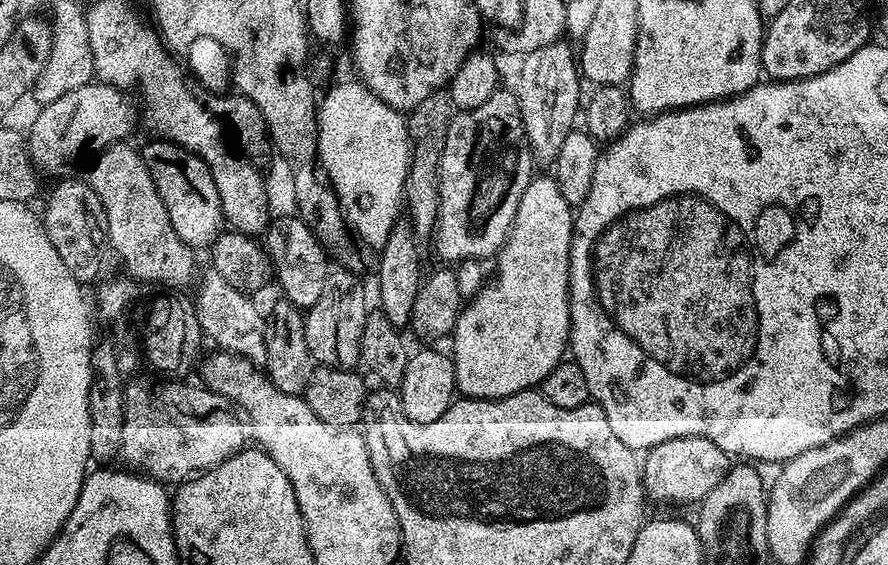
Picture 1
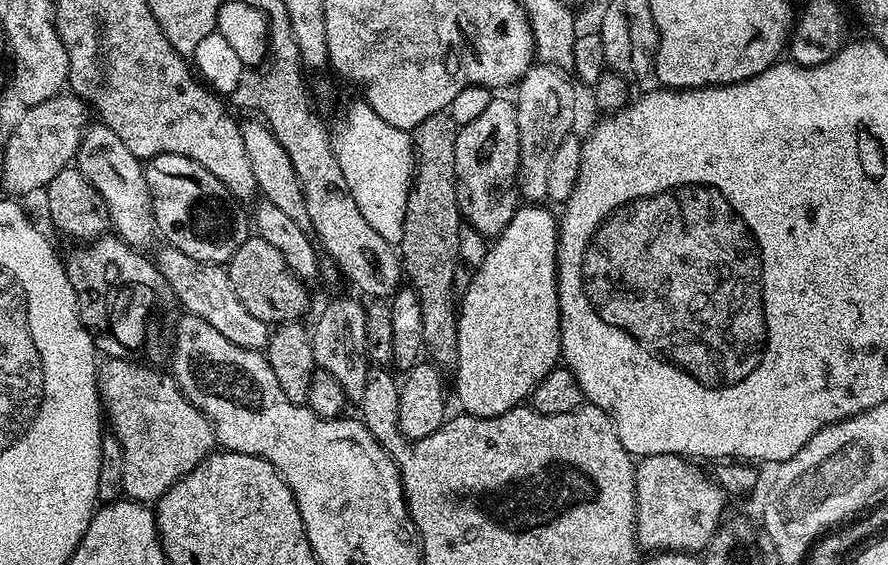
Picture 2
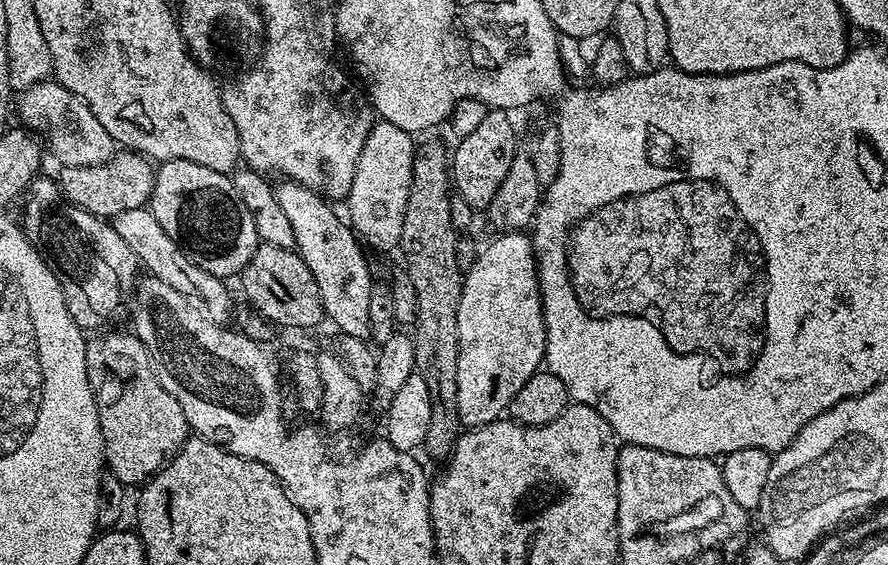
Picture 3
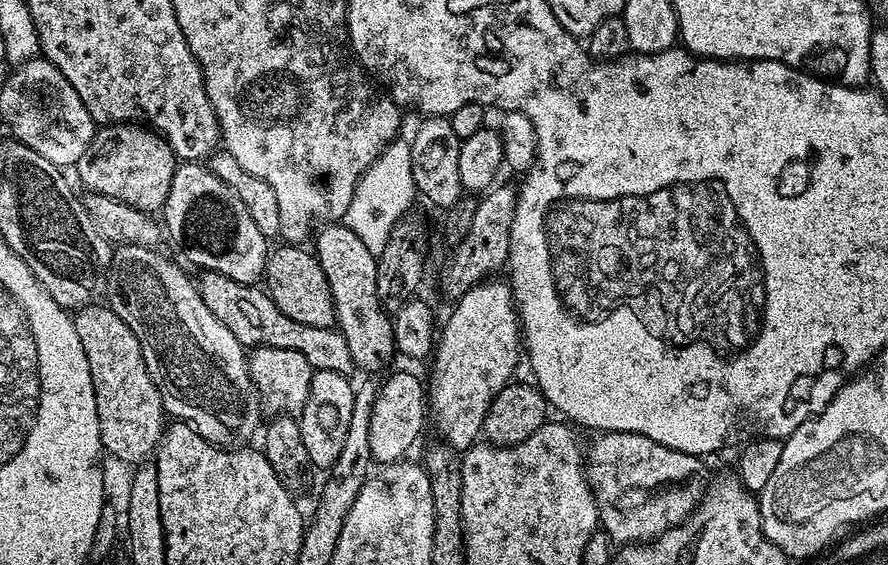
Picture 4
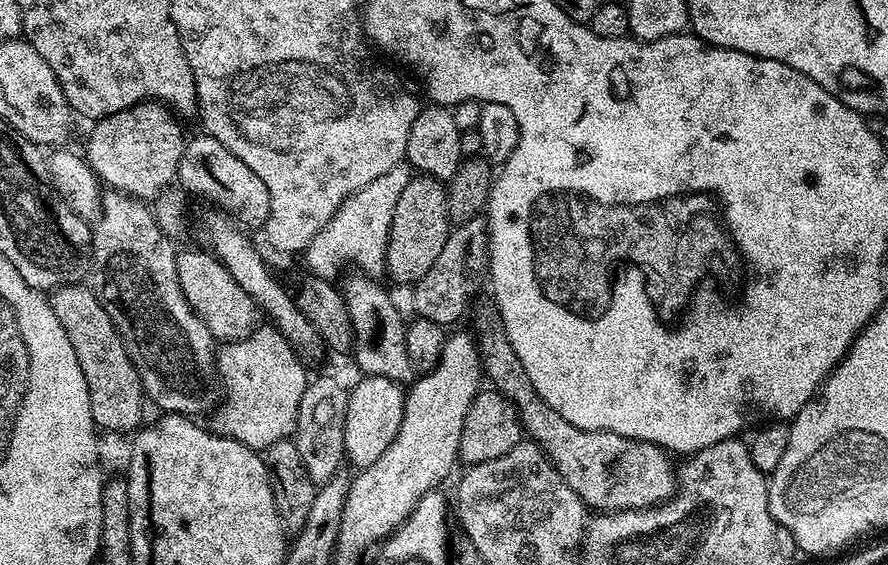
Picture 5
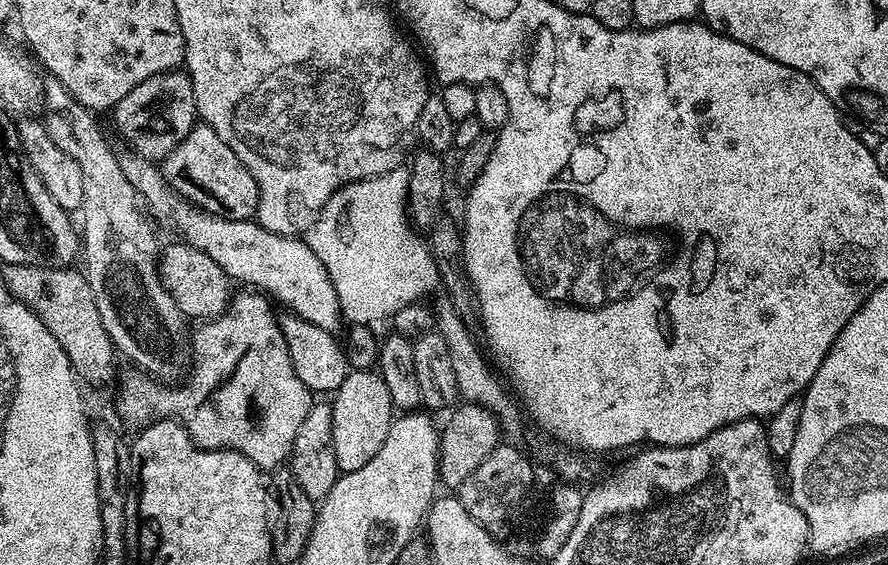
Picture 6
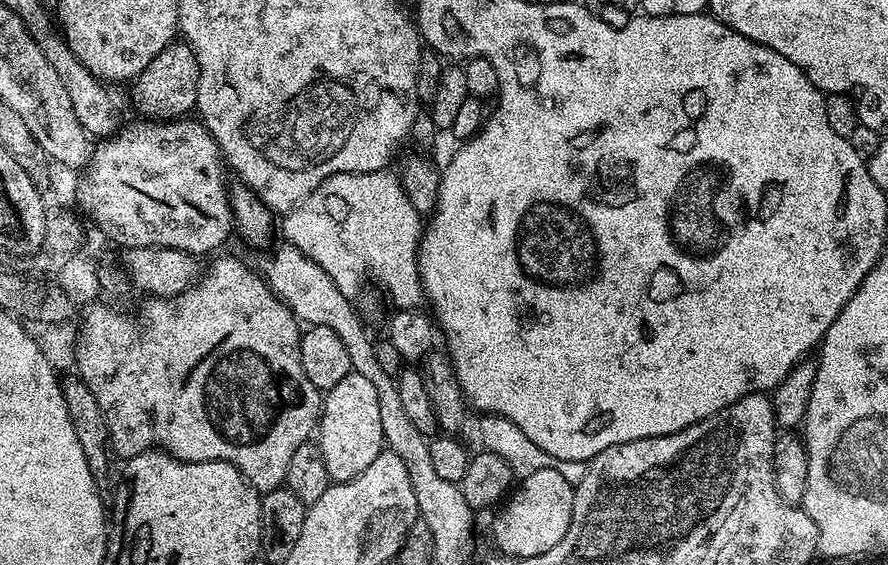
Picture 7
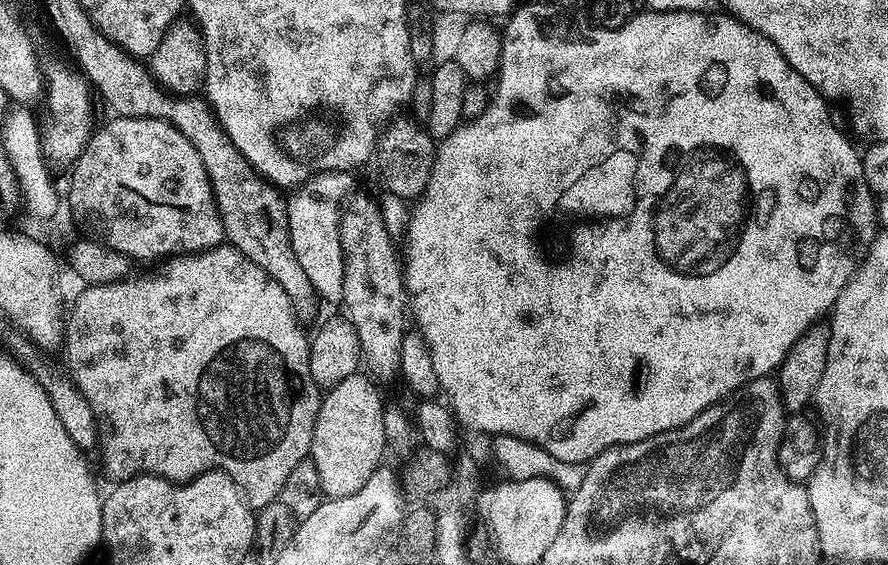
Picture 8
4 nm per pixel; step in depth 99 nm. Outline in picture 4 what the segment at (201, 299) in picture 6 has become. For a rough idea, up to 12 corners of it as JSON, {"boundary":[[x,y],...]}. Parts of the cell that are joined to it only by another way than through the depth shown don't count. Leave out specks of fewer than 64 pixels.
{"boundary":[[203,271],[207,309],[245,348],[298,350],[314,370],[356,368],[339,327],[286,318],[263,287]]}

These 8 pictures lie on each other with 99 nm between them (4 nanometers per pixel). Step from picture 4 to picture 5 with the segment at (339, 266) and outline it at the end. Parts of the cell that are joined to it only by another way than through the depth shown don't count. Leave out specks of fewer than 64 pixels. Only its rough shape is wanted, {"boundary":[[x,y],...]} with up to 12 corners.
{"boundary":[[367,274],[345,275],[365,376],[413,383],[406,320]]}

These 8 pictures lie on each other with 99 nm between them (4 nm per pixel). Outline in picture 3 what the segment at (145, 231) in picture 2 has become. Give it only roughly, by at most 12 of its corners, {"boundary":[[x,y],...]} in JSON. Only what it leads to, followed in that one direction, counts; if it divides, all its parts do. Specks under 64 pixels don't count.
{"boundary":[[55,80],[17,99],[19,123],[64,168],[112,159],[115,140]]}

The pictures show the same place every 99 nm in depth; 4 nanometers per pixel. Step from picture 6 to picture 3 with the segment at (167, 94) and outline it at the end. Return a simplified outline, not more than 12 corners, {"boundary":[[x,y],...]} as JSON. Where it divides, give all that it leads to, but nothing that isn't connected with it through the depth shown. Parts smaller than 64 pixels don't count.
{"boundary":[[149,157],[64,168],[67,203],[101,218],[152,199]]}

